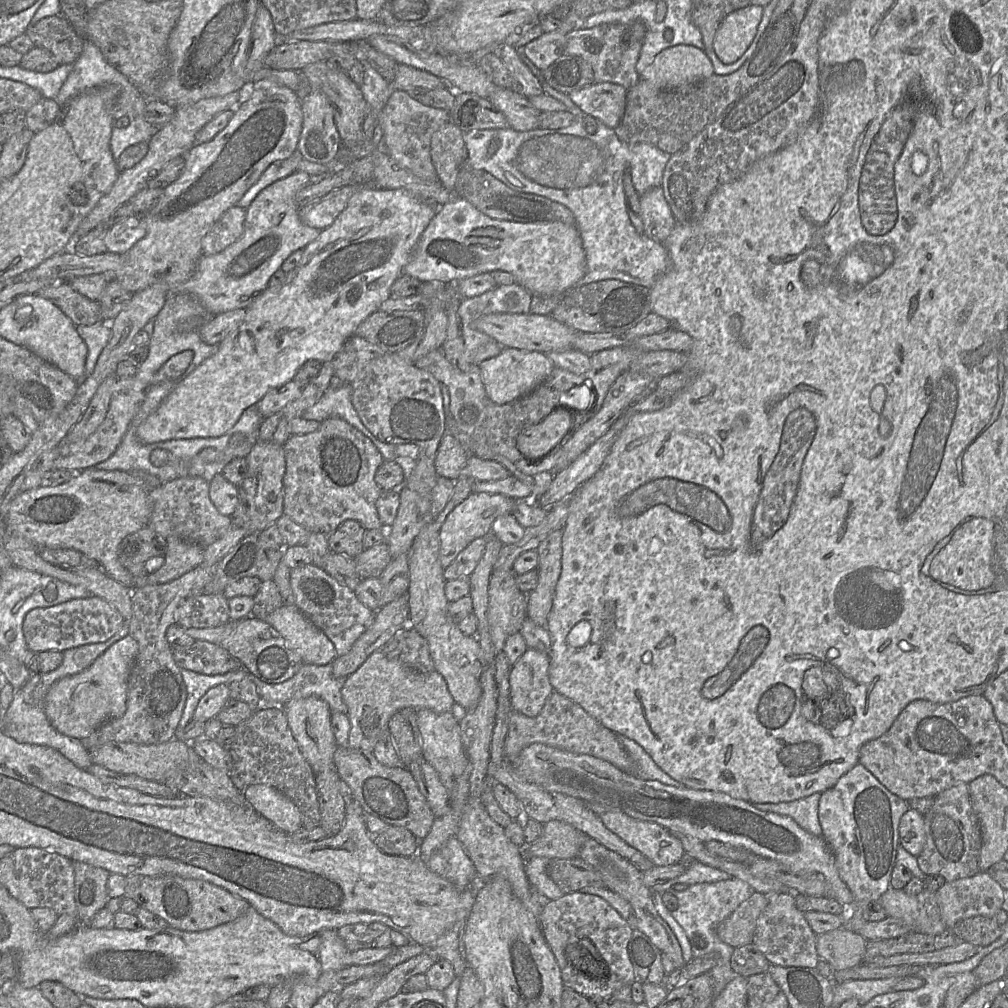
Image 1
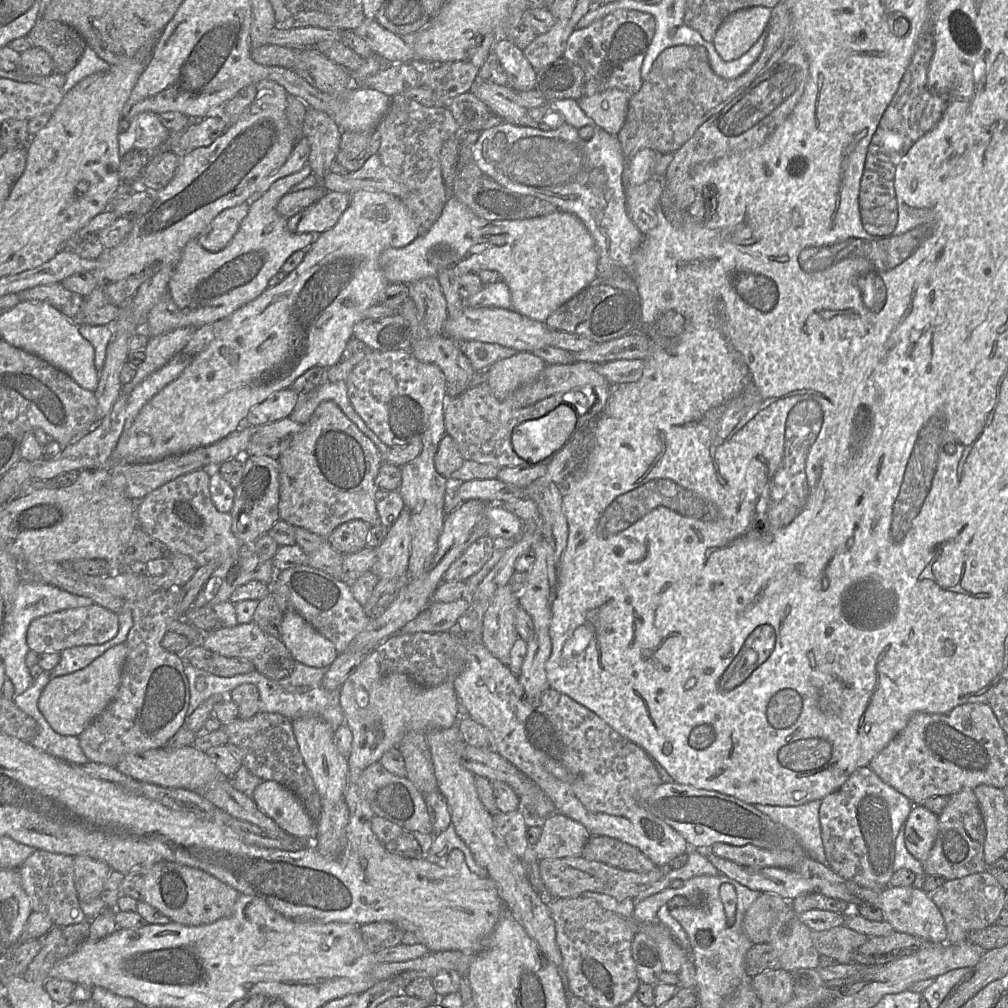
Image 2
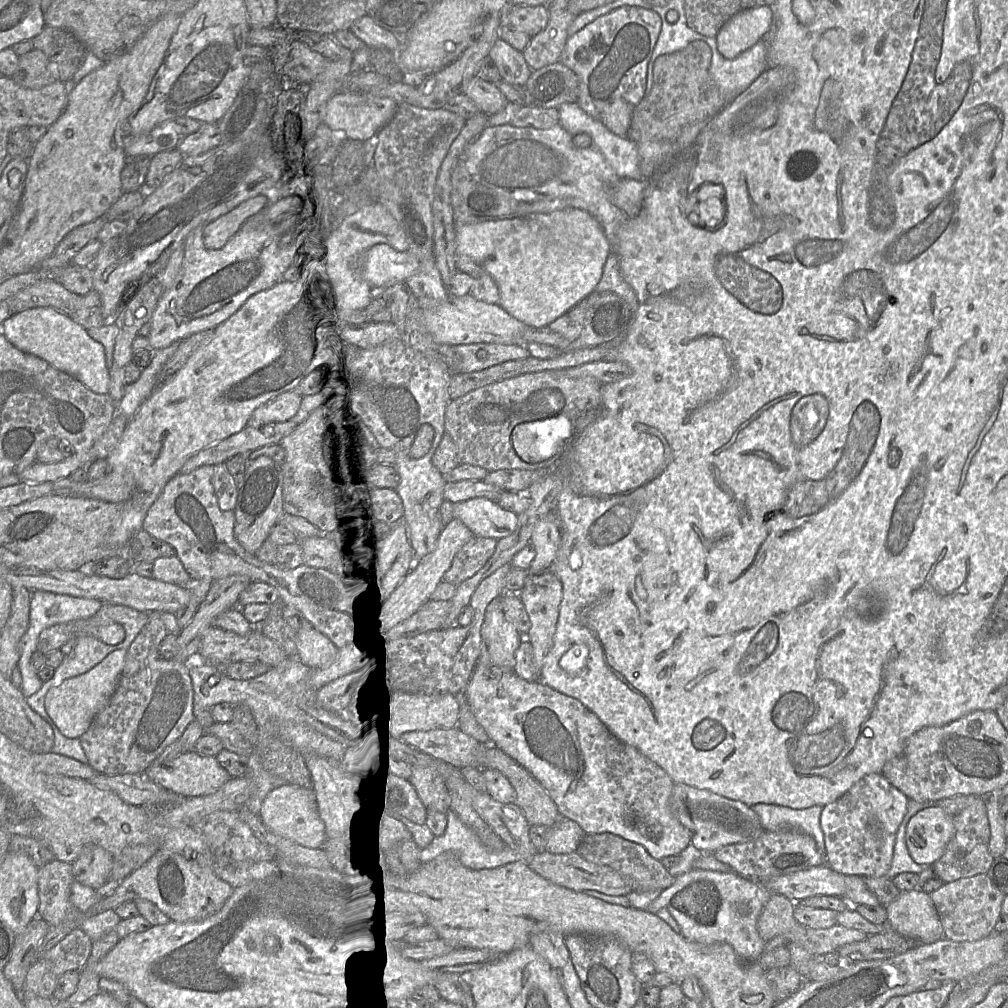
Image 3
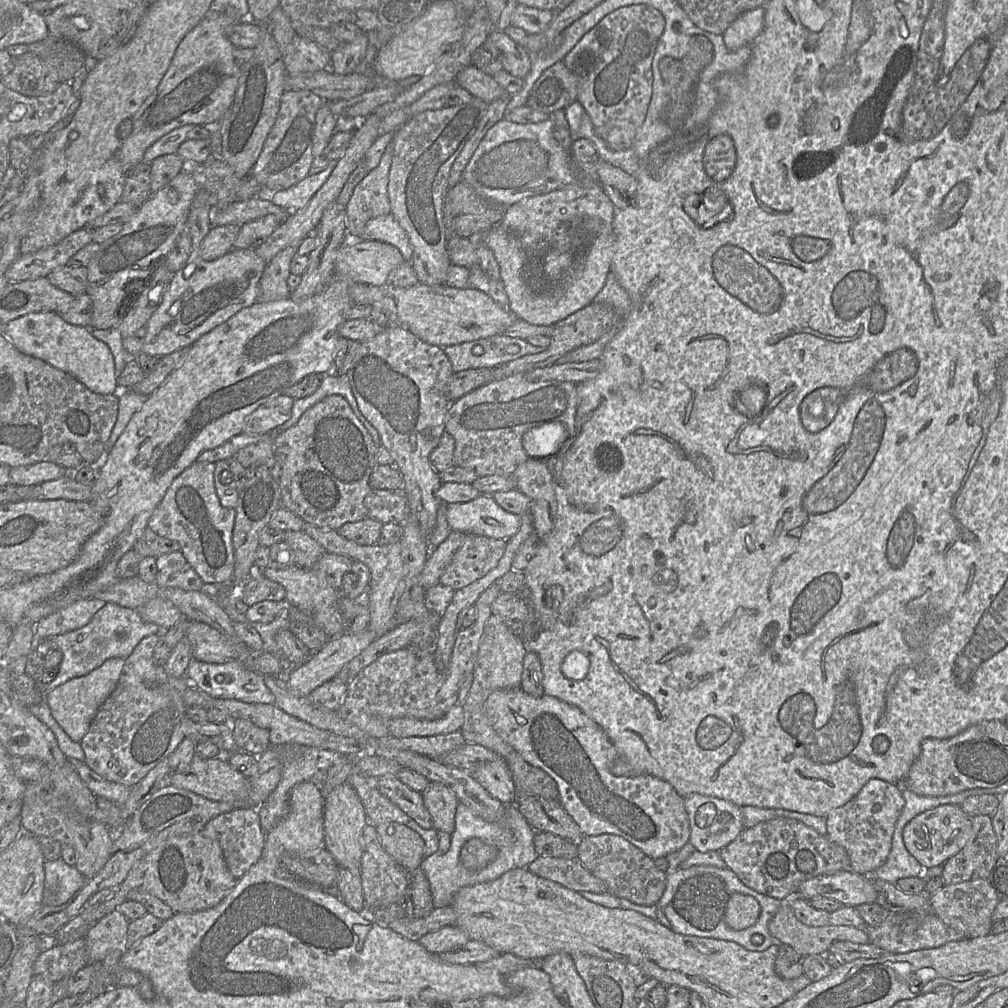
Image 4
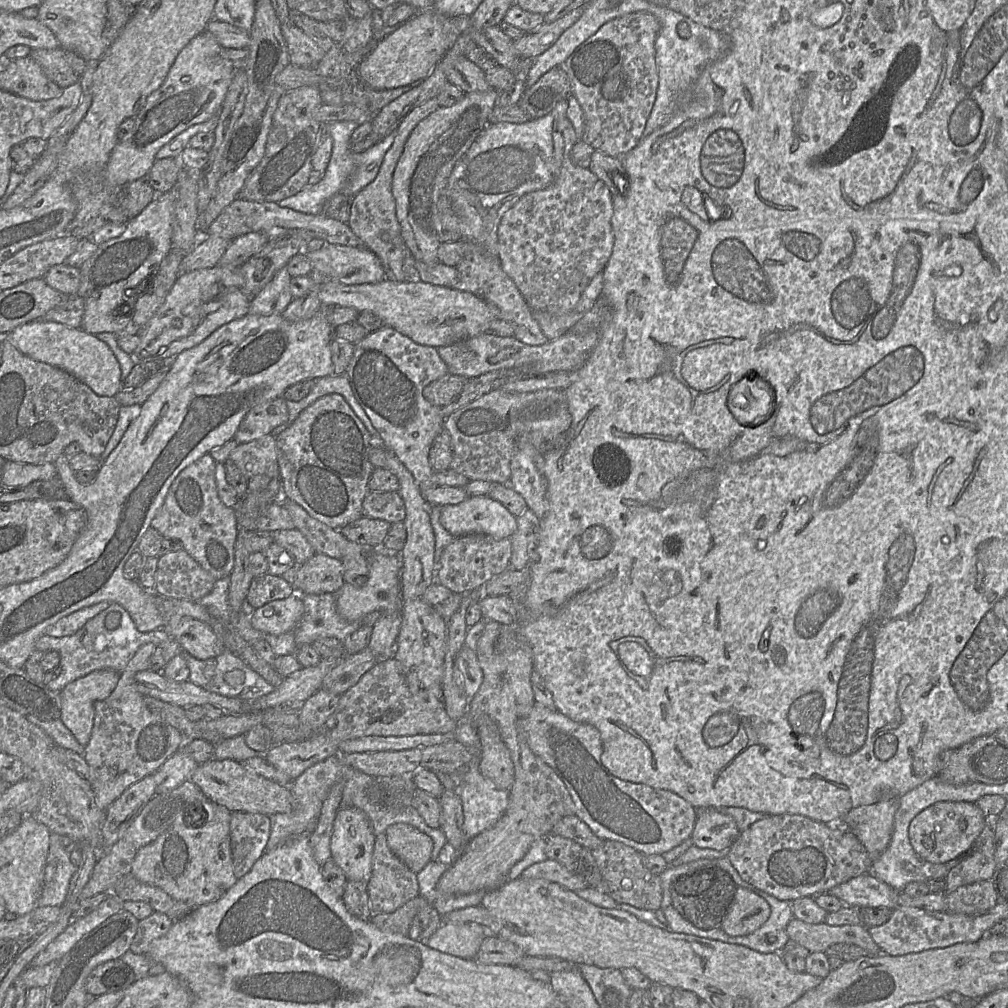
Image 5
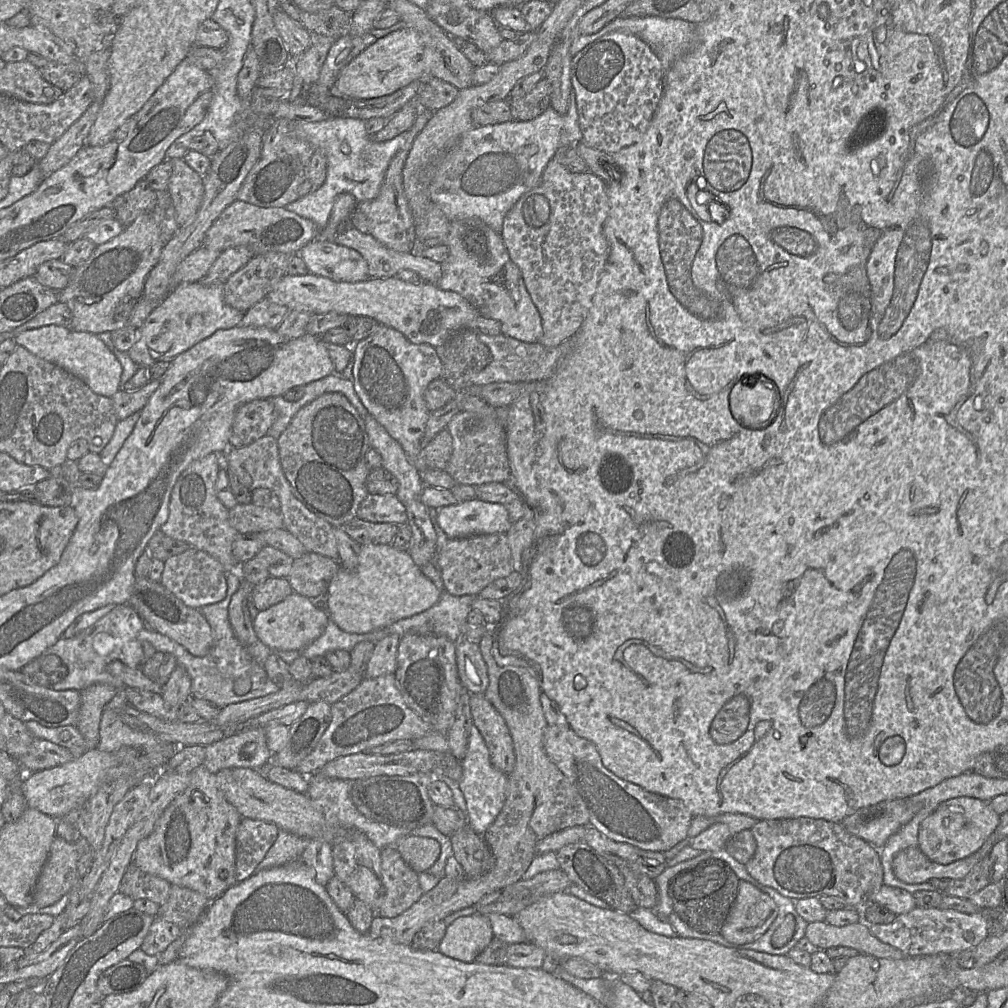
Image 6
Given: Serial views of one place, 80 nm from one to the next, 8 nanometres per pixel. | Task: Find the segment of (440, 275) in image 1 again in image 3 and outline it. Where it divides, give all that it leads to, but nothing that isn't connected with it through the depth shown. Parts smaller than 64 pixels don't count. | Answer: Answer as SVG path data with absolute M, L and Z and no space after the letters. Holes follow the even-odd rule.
M577 208L456 226L456 256L467 256L485 269L498 285L499 305L527 327L548 326L592 293L611 253L611 245L599 222ZM386 243L375 244L363 256L363 274L367 282L377 290L394 282L406 281L420 267L419 258L409 250L398 251Z

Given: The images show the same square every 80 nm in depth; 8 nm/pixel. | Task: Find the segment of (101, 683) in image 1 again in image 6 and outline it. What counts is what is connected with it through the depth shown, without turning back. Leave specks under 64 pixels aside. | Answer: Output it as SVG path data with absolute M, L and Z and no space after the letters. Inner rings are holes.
M94 684L80 691L81 705L76 727L83 735L89 749L98 745L103 708L116 693L117 689L107 684Z

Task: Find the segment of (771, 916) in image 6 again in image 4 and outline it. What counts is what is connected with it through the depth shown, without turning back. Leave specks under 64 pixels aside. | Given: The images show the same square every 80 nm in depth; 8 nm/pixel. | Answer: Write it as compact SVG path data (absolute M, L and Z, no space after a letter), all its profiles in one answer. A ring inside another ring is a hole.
M734 893L727 903L724 921L733 930L744 930L754 925L760 914L760 904L754 897Z

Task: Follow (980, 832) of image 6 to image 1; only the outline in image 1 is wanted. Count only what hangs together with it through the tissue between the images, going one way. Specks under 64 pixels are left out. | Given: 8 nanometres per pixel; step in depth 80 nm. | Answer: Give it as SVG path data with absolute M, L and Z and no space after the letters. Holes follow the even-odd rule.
M909 809L901 817L899 842L913 856L918 857L921 854L926 842L924 815L922 813Z

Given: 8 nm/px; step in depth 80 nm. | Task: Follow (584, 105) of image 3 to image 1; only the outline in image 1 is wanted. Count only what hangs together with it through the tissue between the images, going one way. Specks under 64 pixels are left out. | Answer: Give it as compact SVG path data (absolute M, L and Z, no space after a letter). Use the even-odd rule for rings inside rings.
M642 21L601 24L589 29L575 28L565 37L563 55L577 56L586 60L593 68L594 82L615 83L628 90L640 81L636 64L646 31Z

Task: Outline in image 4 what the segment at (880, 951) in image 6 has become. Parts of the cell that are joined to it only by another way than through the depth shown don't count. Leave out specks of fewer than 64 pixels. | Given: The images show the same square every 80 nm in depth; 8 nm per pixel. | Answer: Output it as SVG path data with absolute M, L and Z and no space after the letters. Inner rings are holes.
M783 902L768 925L769 933L779 944L788 945L803 957L822 955L838 941L850 941L857 944L870 943L866 930L852 926L811 927L800 922L794 915L789 902Z

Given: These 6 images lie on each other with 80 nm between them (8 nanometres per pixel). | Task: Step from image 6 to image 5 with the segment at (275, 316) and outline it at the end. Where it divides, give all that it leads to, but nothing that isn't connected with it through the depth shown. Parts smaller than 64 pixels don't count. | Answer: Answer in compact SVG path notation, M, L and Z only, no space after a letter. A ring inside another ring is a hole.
M287 265L281 268L272 280L255 296L249 307L249 314L269 316L282 314L293 300L290 290L291 275Z

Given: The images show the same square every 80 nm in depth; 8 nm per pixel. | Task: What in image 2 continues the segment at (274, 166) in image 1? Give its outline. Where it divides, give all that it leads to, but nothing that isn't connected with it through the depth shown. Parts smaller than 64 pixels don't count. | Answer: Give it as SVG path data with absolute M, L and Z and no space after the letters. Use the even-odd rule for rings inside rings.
M302 137L297 141L291 155L286 162L273 174L265 178L260 185L258 190L254 192L248 199L247 203L250 205L257 201L261 195L266 192L269 187L277 180L293 174L302 169L304 165L308 163L308 157L310 154L310 145L306 138Z

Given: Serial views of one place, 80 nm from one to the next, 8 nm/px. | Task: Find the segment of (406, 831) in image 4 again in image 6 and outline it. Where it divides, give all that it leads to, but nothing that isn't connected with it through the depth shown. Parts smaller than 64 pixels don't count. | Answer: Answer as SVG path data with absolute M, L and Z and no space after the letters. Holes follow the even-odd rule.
M412 834L398 839L395 848L416 873L427 871L440 854L440 845L436 840Z

